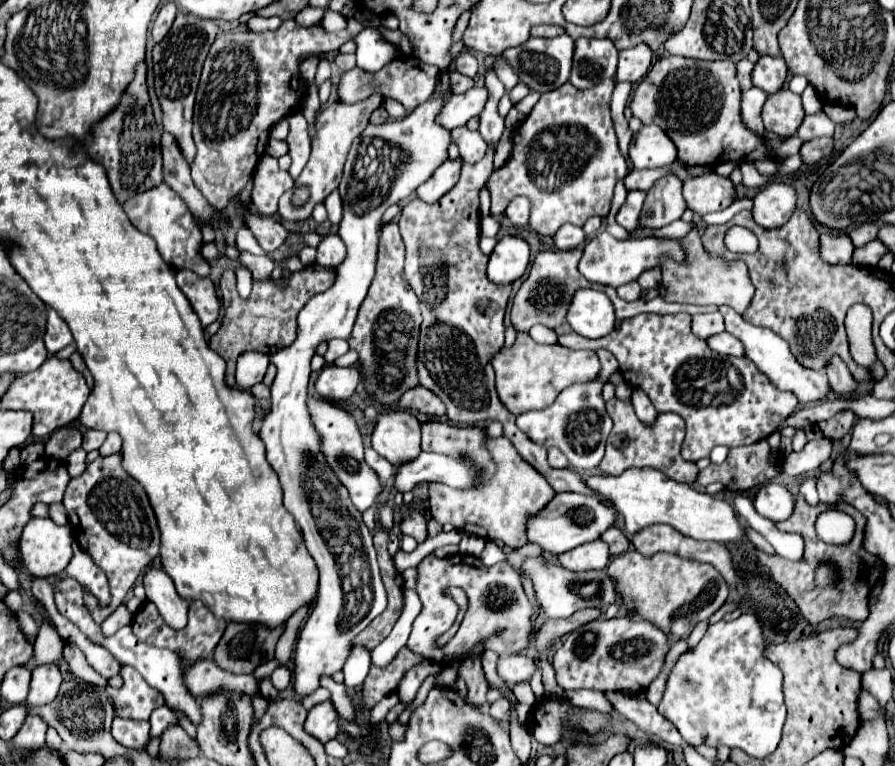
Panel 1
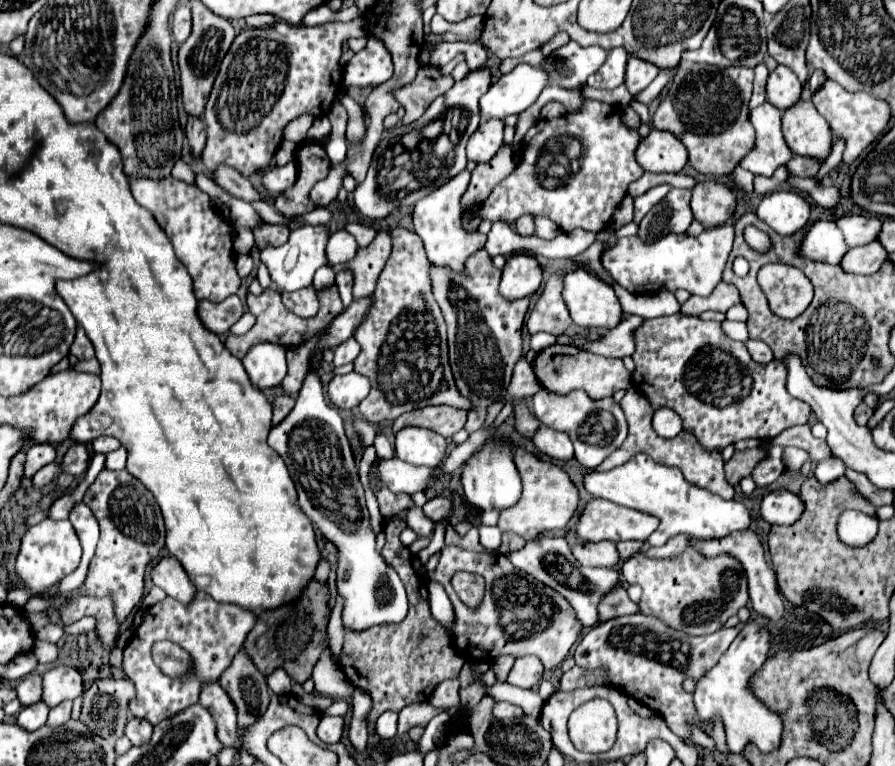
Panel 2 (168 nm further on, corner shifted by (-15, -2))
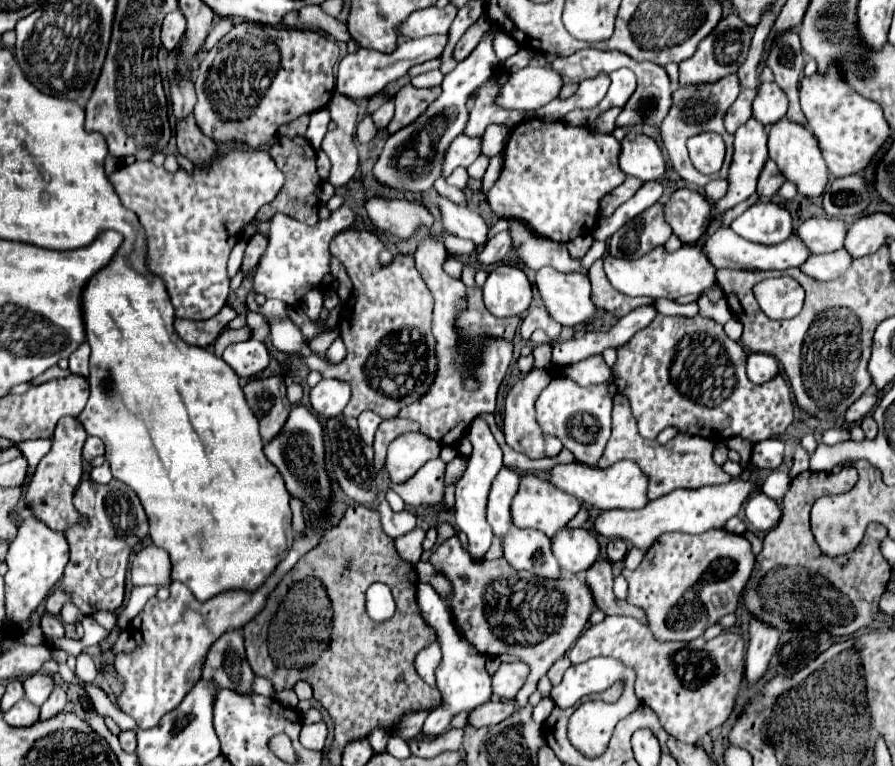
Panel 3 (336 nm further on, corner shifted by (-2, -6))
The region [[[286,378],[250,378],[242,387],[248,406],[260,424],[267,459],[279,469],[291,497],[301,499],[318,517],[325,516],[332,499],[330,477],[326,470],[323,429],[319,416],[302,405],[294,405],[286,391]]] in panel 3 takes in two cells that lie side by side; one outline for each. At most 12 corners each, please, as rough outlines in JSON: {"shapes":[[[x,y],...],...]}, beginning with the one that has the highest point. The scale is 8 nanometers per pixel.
{"shapes":[[[250,378],[242,387],[264,443],[294,403],[286,378]],[[298,404],[264,443],[291,497],[332,499],[319,416]]]}

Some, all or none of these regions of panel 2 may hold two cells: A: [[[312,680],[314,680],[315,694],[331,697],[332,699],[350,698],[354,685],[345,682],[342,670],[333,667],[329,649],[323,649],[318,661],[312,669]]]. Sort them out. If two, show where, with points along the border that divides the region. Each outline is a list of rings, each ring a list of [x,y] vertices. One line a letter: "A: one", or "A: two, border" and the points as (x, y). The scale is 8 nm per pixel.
A: one

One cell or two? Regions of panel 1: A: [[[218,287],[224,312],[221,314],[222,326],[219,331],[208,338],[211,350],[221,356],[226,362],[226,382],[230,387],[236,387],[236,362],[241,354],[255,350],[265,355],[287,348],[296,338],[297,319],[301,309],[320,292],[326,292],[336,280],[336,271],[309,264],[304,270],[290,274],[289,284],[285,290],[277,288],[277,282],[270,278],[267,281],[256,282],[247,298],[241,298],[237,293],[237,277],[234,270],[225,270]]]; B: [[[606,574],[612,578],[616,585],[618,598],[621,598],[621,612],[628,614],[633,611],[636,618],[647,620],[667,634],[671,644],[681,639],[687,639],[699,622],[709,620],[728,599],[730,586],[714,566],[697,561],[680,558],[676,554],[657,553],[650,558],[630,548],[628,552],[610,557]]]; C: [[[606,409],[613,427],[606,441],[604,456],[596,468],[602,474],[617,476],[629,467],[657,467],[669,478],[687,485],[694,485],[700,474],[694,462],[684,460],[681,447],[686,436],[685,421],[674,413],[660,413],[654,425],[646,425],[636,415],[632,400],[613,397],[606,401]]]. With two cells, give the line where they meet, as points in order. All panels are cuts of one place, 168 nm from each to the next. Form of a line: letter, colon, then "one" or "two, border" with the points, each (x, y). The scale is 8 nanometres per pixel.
A: one
B: one
C: one

